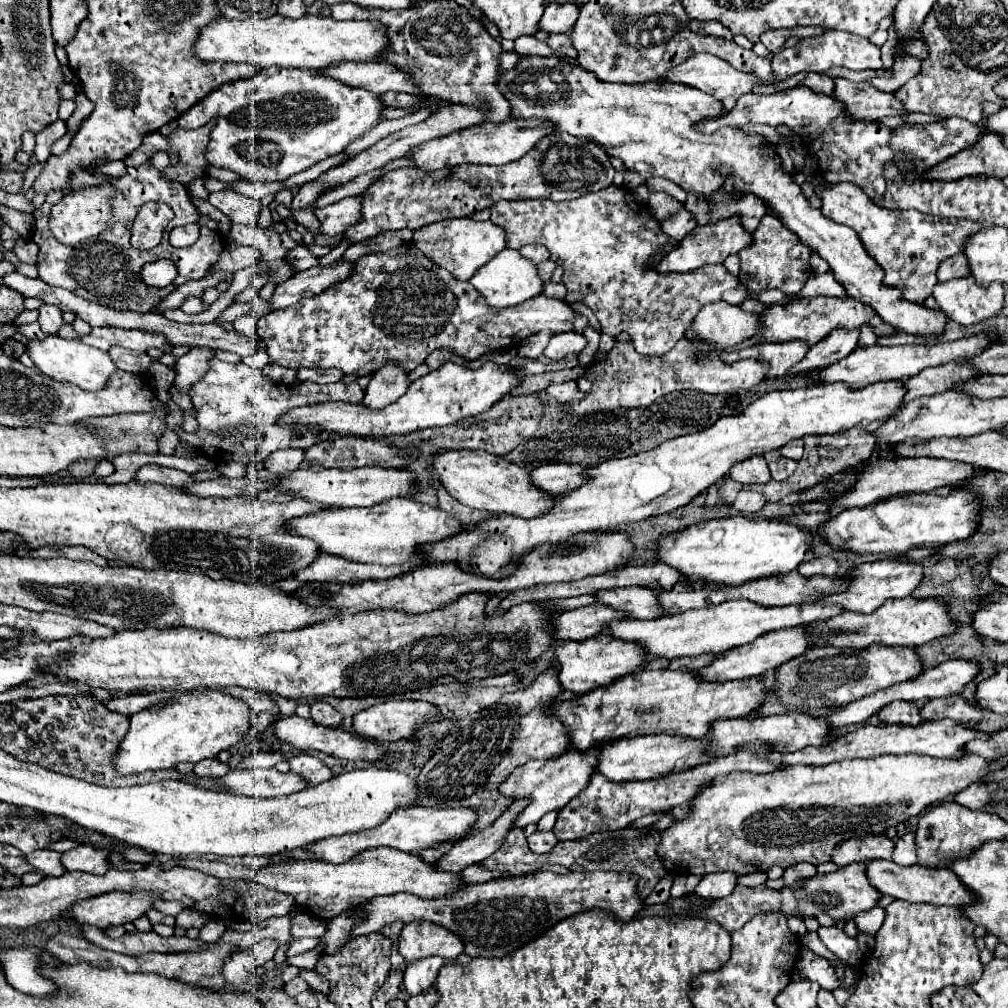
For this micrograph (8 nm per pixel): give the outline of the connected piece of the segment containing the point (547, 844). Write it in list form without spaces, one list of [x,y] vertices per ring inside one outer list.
[[[535,830],[535,832],[527,838],[527,842],[529,842],[531,852],[535,852],[535,854],[545,854],[545,852],[549,852],[549,850],[557,844],[557,838],[555,838],[555,834],[553,834],[551,830],[547,830],[547,832]]]

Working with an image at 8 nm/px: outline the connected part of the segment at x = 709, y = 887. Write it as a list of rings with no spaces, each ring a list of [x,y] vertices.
[[[715,872],[701,878],[701,882],[695,886],[695,894],[707,900],[717,900],[723,896],[729,896],[733,888],[737,886],[737,874],[735,872]]]

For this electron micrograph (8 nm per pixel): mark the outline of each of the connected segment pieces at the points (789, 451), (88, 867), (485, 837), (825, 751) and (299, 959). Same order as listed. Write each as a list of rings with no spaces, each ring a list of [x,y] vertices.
[[[795,440],[795,442],[789,442],[787,446],[783,446],[781,448],[781,452],[787,456],[787,458],[791,458],[791,460],[801,460],[801,456],[803,456],[803,440]]]
[[[81,844],[69,852],[61,854],[63,866],[89,874],[105,874],[109,870],[109,848],[97,848],[95,844]]]
[[[527,798],[515,800],[489,828],[485,828],[477,834],[471,834],[471,836],[467,836],[467,840],[461,840],[459,844],[455,844],[435,866],[449,870],[449,872],[461,872],[463,868],[467,868],[471,864],[479,864],[479,862],[487,860],[503,844],[515,818],[527,804],[529,804]]]
[[[941,718],[941,720],[925,720],[919,726],[901,726],[901,724],[883,724],[883,726],[861,726],[859,730],[835,738],[827,746],[807,746],[803,754],[807,754],[807,764],[811,766],[825,766],[839,760],[849,758],[873,758],[883,754],[921,754],[921,756],[935,756],[935,758],[959,758],[965,752],[965,744],[975,738],[989,738],[991,734],[979,732],[975,728],[967,728],[961,722]]]
[[[305,952],[297,955],[296,958],[288,958],[288,963],[297,968],[313,970],[315,964],[317,964],[317,960],[319,960],[319,956],[321,956],[319,952]]]

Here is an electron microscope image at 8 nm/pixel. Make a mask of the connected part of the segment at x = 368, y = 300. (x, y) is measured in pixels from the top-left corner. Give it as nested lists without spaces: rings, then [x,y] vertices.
[[[403,244],[385,254],[363,256],[357,260],[355,272],[343,280],[343,284],[335,284],[335,288],[327,288],[327,292],[259,318],[259,332],[267,342],[271,362],[279,366],[293,370],[339,368],[351,376],[367,376],[387,362],[397,362],[405,372],[411,372],[423,364],[433,350],[449,350],[465,360],[477,360],[495,350],[517,346],[521,340],[541,330],[551,330],[555,334],[573,330],[573,318],[575,312],[567,302],[547,298],[545,294],[519,306],[491,308],[469,282],[455,280],[447,270],[439,268],[421,250],[417,250],[415,244]]]

